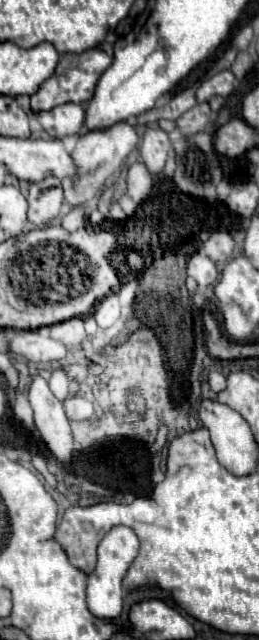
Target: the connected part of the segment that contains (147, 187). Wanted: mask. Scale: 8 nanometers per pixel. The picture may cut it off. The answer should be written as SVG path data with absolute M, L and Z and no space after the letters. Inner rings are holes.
M133 163L127 175L127 193L135 203L141 203L153 189L153 175L147 171L143 163Z

